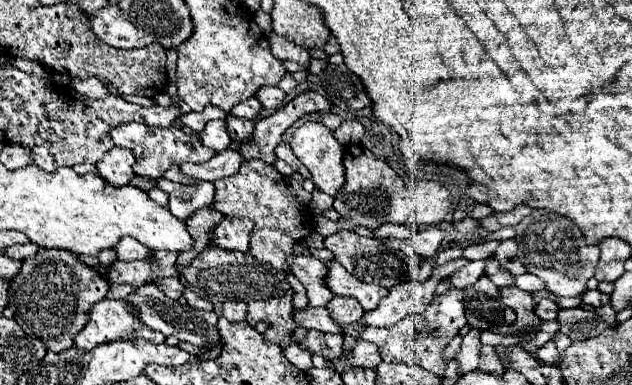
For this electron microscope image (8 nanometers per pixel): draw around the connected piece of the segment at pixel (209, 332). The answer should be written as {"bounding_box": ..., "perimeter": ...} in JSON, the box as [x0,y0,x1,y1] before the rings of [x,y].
{"bounding_box":[126,282,220,348],"perimeter":[[[148,282],[140,288],[136,288],[132,294],[126,296],[126,302],[128,306],[132,306],[136,310],[136,314],[140,316],[140,320],[152,328],[152,330],[158,330],[162,332],[164,336],[170,336],[174,334],[176,338],[180,338],[182,342],[190,342],[192,346],[200,348],[200,346],[206,346],[206,344],[212,344],[216,346],[220,336],[218,336],[218,328],[216,328],[216,322],[218,322],[218,316],[216,312],[202,312],[202,310],[194,310],[190,306],[182,306],[180,302],[176,300],[168,300],[162,290],[154,284],[154,282]]]}

